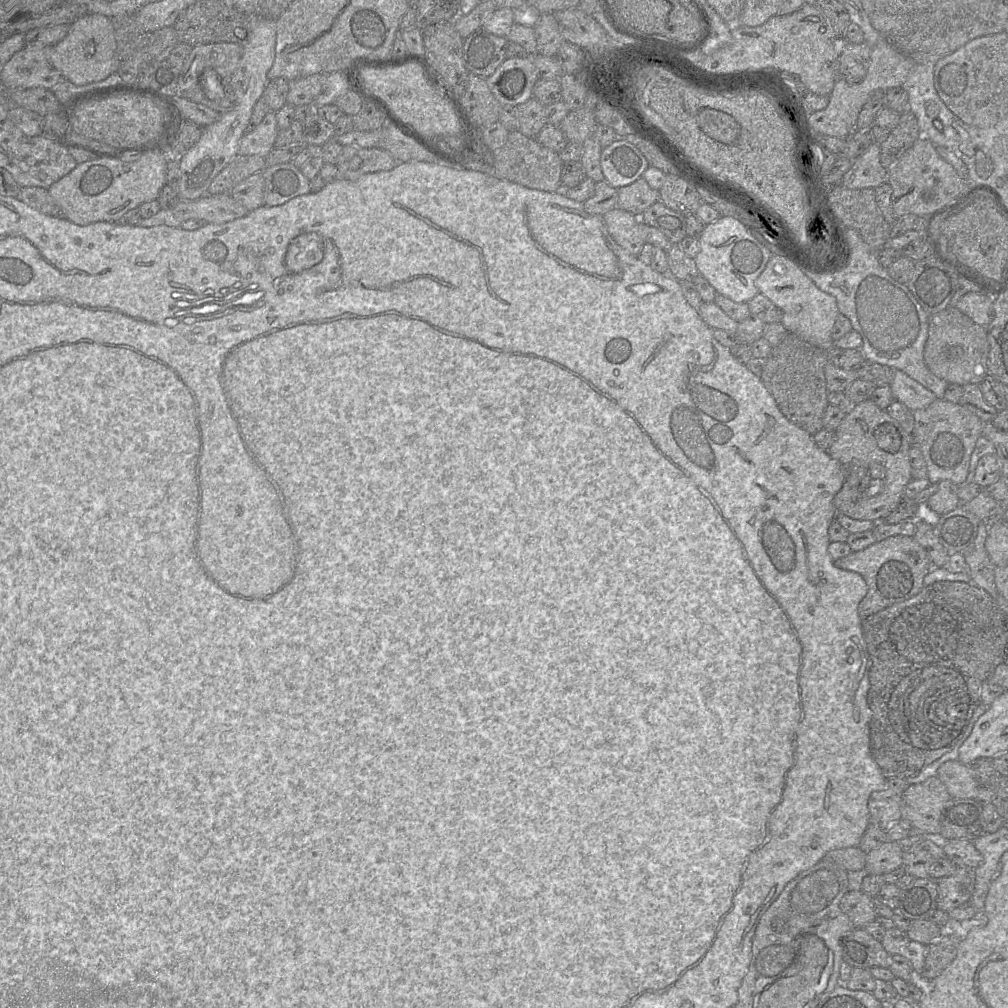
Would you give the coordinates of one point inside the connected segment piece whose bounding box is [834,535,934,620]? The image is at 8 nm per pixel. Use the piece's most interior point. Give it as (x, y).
(894, 569)

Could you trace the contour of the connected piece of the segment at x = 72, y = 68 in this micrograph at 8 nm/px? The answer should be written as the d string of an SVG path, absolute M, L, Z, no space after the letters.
M84 13L69 25L66 36L52 46L49 61L65 80L78 86L101 81L116 73L121 58L112 20L102 14Z

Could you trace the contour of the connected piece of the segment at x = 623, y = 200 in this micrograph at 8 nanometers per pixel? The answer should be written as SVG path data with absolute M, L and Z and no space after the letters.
M639 178L618 189L617 207L640 217L642 213L659 200L659 192Z

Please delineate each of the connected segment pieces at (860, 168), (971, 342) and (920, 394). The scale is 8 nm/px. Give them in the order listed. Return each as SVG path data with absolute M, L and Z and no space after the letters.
M873 142L853 161L851 168L843 175L841 185L849 189L875 189L885 182L887 169L880 161L879 144Z
M955 306L929 316L924 362L938 378L949 384L980 384L988 375L989 341L986 327L976 324Z
M894 370L890 389L894 400L904 404L912 412L928 407L937 399L933 392L900 370Z

